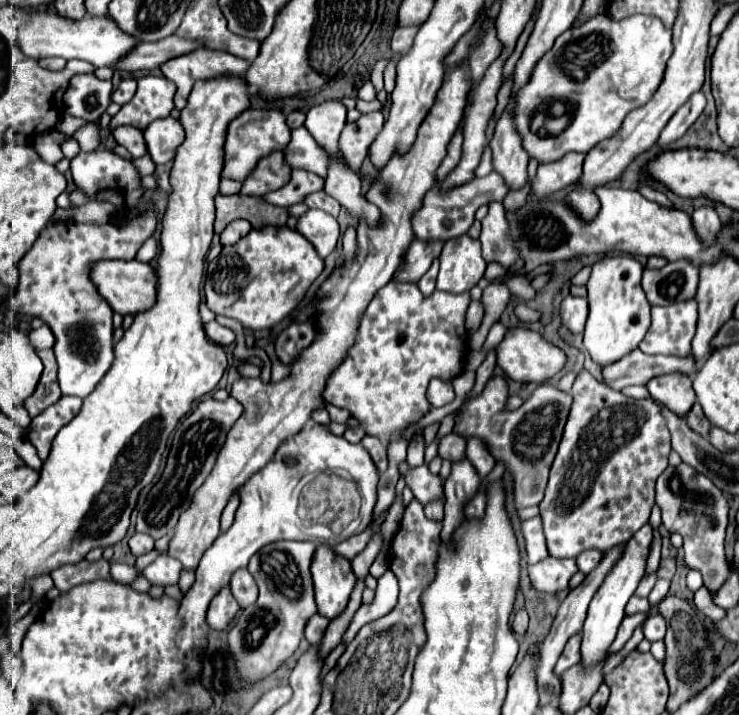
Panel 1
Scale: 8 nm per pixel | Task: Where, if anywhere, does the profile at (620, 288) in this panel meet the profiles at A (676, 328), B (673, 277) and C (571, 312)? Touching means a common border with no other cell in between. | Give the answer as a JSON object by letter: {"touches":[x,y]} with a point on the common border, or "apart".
{"A":{"touches":[648,328]},"B":{"touches":[643,289]},"C":{"touches":[587,315]}}

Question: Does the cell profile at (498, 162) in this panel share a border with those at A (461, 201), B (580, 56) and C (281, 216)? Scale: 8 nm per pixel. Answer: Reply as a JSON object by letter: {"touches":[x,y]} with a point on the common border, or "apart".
{"A":{"touches":[502,179]},"B":{"touches":[517,130]},"C":"apart"}

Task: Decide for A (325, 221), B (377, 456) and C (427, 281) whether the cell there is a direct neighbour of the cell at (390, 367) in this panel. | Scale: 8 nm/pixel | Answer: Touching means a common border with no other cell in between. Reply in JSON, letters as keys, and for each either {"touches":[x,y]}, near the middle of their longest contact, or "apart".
{"A":"apart","B":{"touches":[377,438]},"C":{"touches":[422,292]}}

